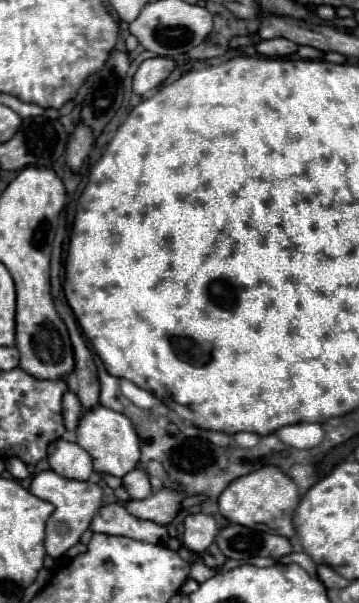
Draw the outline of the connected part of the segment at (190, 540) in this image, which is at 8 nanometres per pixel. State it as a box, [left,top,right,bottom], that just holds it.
[183,513,219,553]

